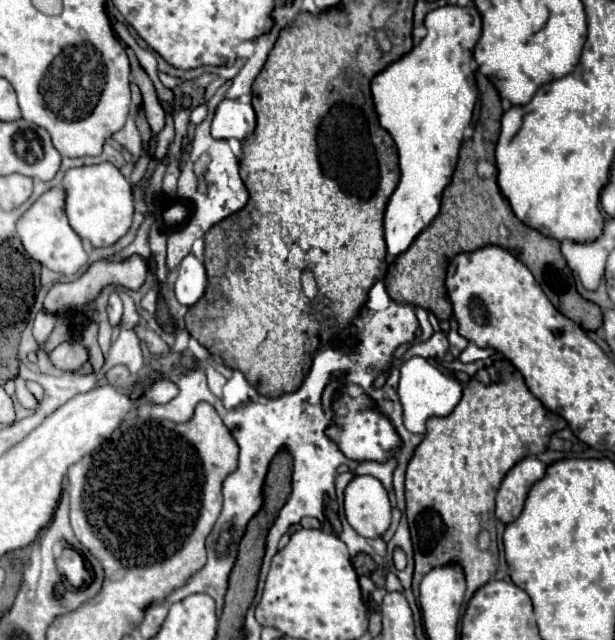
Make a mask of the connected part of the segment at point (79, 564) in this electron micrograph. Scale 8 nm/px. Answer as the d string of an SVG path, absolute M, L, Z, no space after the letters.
M64 548L62 554L58 556L56 564L58 564L58 572L60 572L62 576L66 576L68 584L70 584L72 588L82 588L84 584L90 582L90 570L86 568L84 558L82 558L76 550Z

